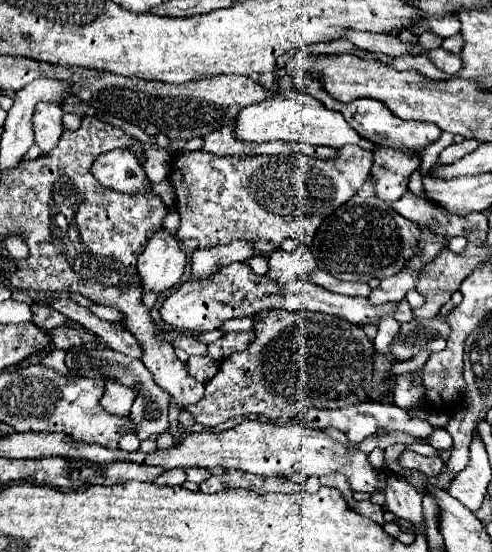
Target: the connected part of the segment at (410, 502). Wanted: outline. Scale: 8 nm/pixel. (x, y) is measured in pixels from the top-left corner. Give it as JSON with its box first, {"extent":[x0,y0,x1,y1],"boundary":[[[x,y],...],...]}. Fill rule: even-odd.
{"extent":[385,476,425,534],"boundary":[[[393,476],[393,480],[389,480],[389,488],[385,490],[385,496],[387,496],[387,510],[391,510],[397,518],[405,518],[413,522],[415,534],[425,532],[421,494],[409,482],[405,482],[399,476]]]}

